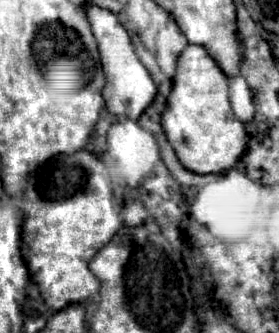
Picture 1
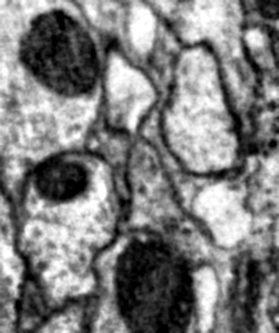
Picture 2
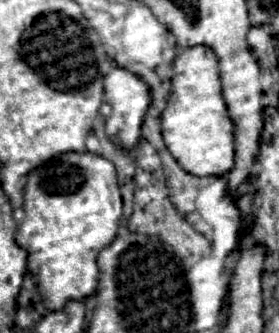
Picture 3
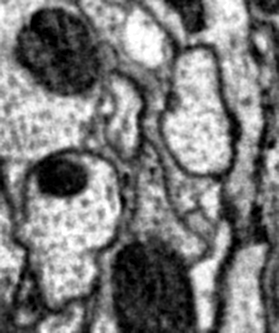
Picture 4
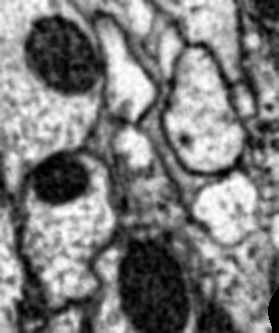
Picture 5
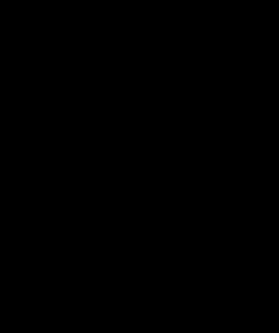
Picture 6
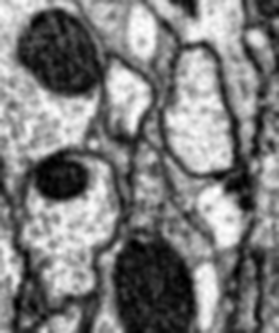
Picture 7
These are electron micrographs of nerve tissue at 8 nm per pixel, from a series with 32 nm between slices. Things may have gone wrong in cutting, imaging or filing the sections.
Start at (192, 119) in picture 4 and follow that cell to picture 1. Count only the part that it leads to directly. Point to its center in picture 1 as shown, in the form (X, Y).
(199, 122)

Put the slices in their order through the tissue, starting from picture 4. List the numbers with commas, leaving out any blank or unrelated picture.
4, 3, 7, 2, 5, 1

